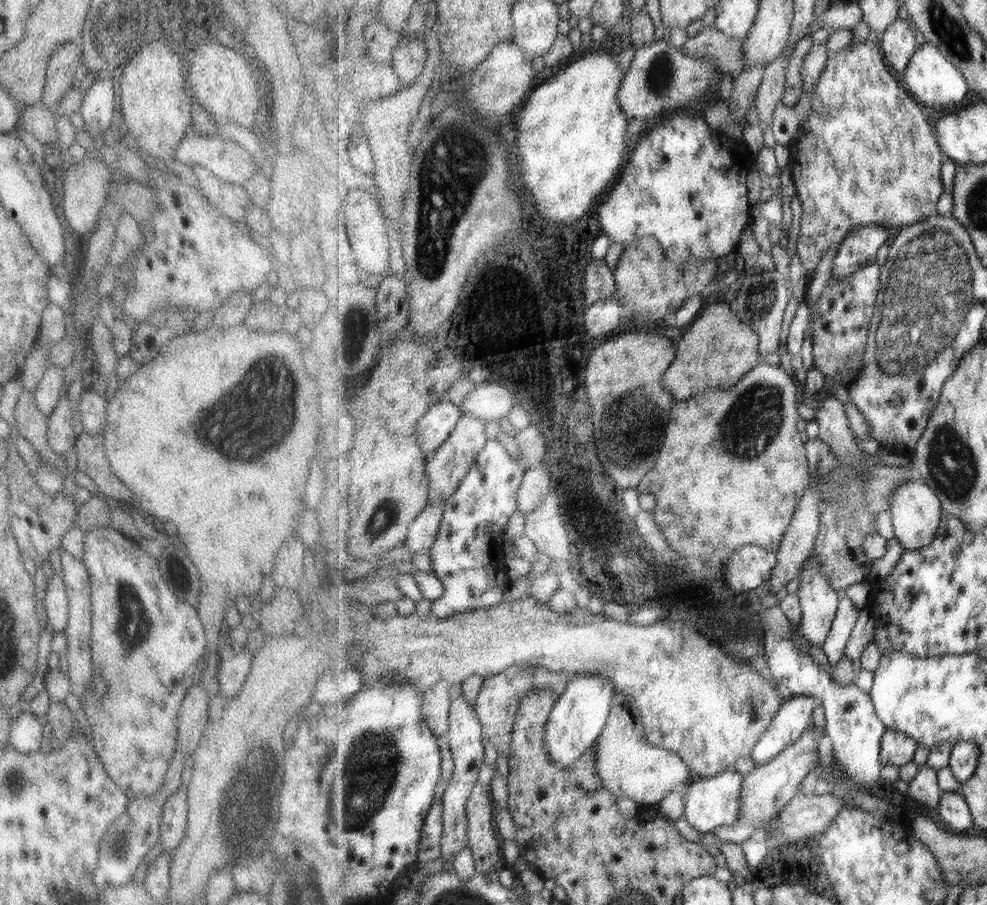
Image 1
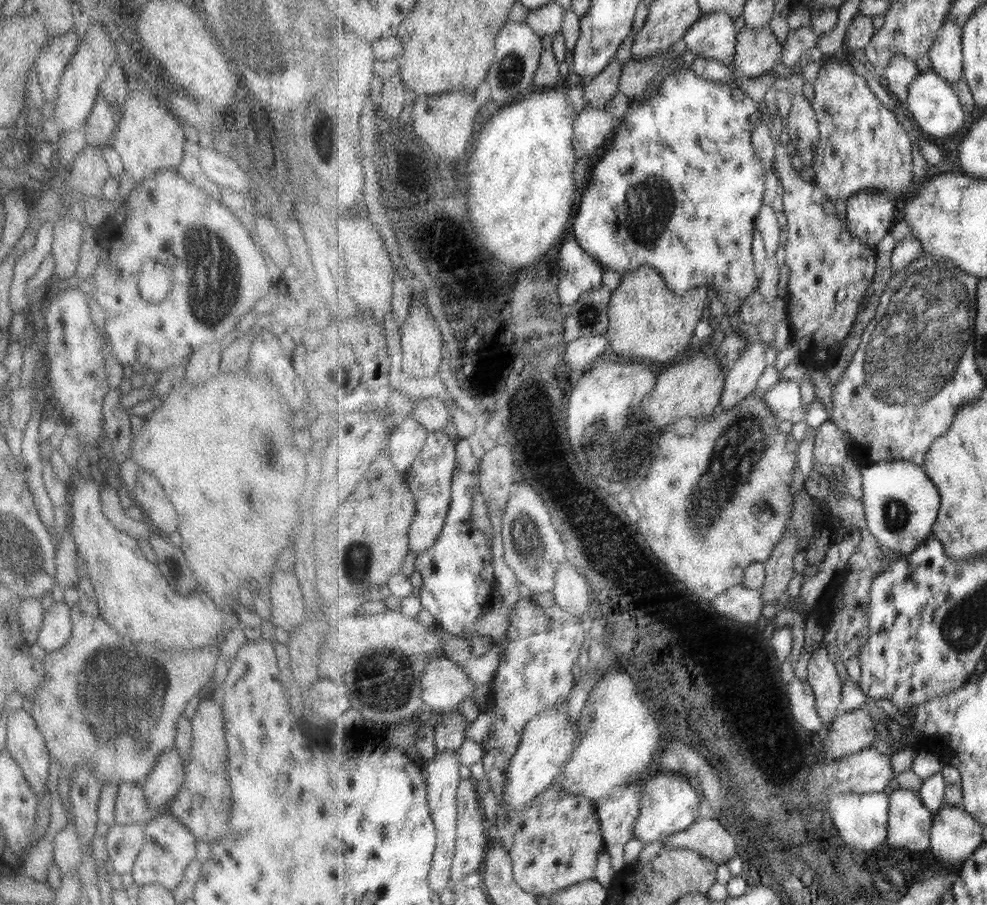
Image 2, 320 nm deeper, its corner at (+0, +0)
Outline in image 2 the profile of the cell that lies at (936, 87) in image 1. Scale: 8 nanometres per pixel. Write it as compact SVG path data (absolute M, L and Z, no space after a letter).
M931 66L921 71L911 83L909 96L904 107L906 113L916 121L925 135L935 139L957 134L965 126L965 118L967 118L965 108L959 102L959 96L955 92L953 84L949 84L949 81L945 80Z

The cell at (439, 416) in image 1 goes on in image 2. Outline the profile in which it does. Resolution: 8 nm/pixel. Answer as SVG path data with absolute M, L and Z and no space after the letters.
M411 417L405 419L401 426L388 435L387 456L399 472L405 473L410 469L421 454L428 436L427 429Z

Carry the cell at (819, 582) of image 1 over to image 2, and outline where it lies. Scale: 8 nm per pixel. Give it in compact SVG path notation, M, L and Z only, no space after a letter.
M822 641L811 655L806 678L815 692L817 710L825 728L839 716L843 702L841 678L834 663L831 661L831 653L827 651L826 642Z

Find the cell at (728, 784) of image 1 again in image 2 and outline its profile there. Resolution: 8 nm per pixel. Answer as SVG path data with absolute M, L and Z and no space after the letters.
M662 771L641 782L644 786L643 806L635 823L634 838L642 840L643 844L664 840L676 832L687 830L688 826L701 819L701 789L698 786L693 788L692 782L686 776Z

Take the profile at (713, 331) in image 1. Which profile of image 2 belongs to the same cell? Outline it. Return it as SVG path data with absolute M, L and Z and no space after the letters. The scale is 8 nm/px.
M698 350L687 359L659 373L658 383L654 390L643 399L643 410L647 412L648 419L655 423L656 430L659 430L661 434L670 424L677 422L680 418L691 417L697 420L710 418L719 411L722 403L726 375L724 366L720 364L714 352L709 356Z

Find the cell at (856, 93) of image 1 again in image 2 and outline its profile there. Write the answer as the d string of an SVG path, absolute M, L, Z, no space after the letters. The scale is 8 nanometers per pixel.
M824 60L813 84L812 105L820 126L819 149L807 173L831 200L847 200L859 191L883 191L901 202L920 182L913 176L913 146L907 130L851 65Z

